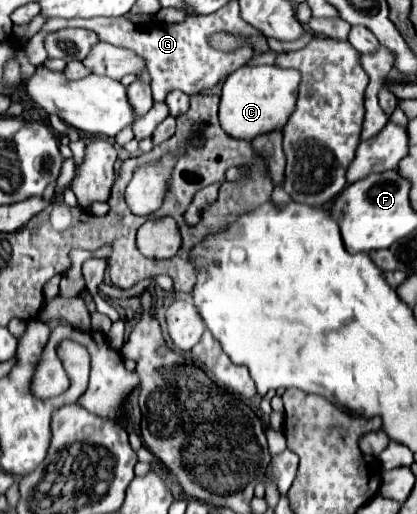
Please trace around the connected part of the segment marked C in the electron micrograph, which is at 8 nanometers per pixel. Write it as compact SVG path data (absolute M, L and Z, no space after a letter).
M242 66L222 84L220 126L236 140L254 140L262 134L282 130L296 108L300 74L278 66Z

